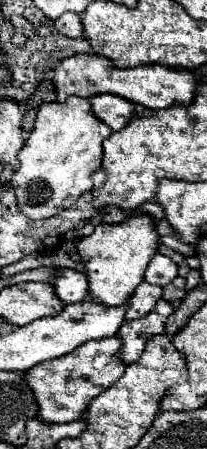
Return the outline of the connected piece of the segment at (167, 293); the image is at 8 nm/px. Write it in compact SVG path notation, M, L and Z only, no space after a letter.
M175 278L173 284L169 284L169 286L163 288L163 298L169 304L173 304L173 306L177 306L183 300L185 294L187 294L187 290L185 290L185 278L179 278L179 280Z

